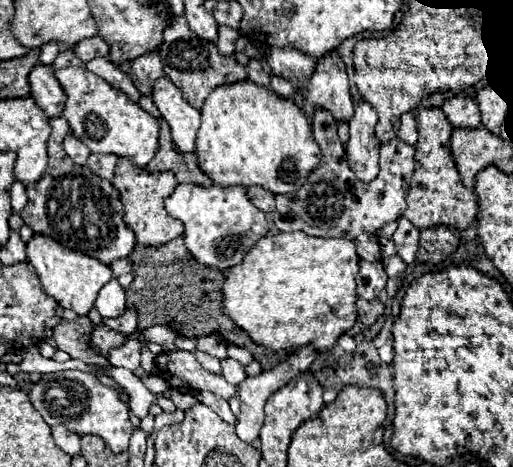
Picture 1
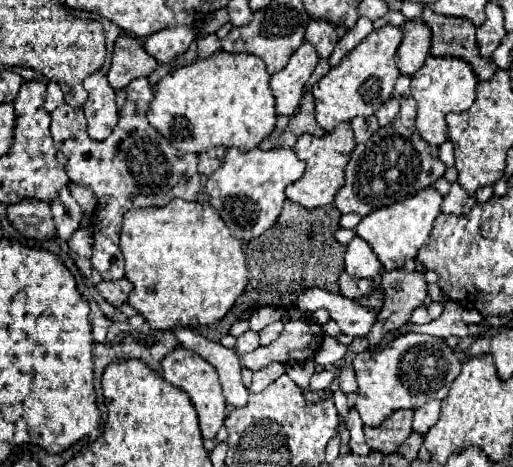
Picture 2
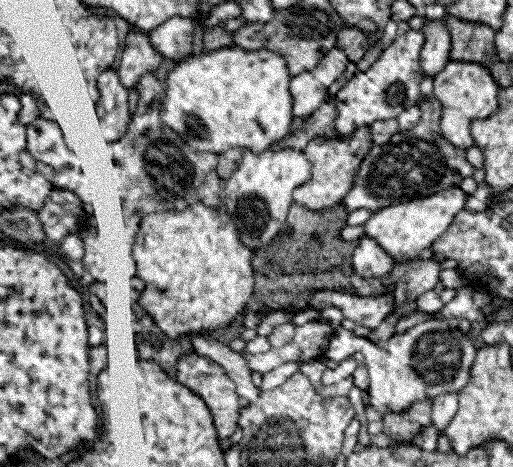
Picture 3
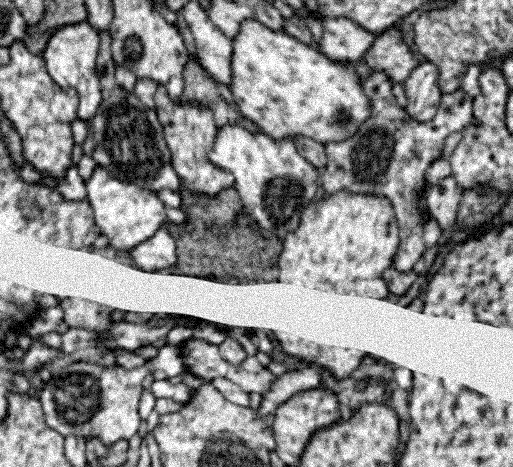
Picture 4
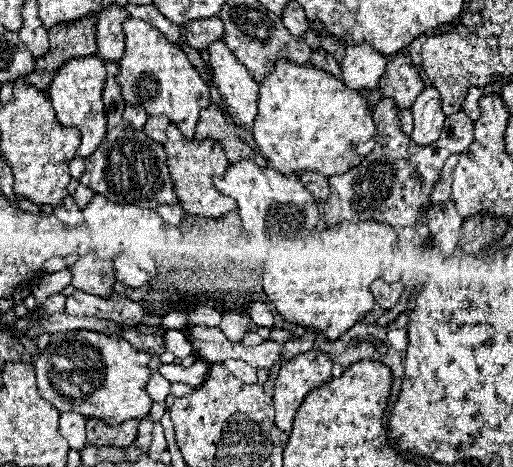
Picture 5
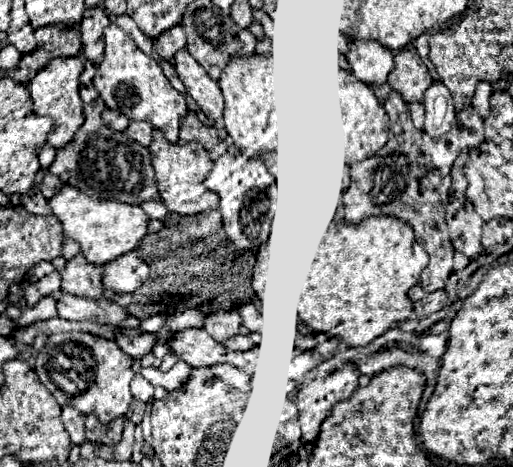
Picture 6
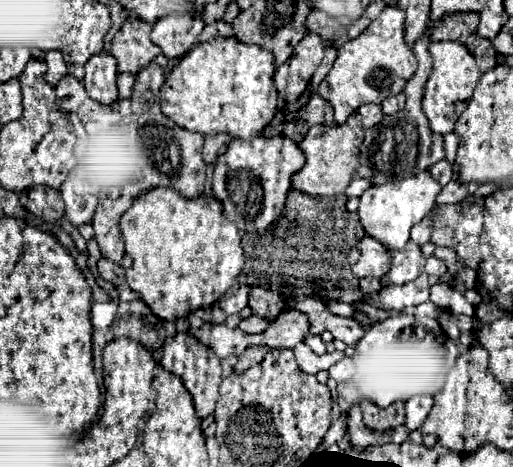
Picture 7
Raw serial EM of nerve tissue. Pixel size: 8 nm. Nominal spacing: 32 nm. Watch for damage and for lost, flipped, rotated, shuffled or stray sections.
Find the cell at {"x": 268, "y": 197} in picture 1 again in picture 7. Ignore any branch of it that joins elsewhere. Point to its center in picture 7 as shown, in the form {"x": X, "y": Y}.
{"x": 216, "y": 145}

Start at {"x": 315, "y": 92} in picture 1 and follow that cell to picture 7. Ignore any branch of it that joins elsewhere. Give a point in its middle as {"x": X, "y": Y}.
{"x": 131, "y": 47}

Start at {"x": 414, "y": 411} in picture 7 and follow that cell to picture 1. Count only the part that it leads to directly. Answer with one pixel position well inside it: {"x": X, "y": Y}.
{"x": 65, "y": 440}

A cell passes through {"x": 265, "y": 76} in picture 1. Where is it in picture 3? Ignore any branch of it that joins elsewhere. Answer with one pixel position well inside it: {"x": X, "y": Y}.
{"x": 218, "y": 38}

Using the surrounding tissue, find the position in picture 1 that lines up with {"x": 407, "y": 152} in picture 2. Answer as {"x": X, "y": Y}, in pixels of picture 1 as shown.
{"x": 58, "y": 193}

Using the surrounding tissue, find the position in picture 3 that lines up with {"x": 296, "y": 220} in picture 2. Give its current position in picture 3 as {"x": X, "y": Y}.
{"x": 300, "y": 222}

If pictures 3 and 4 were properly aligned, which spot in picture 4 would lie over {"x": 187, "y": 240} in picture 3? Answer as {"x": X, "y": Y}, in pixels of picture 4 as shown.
{"x": 349, "y": 225}

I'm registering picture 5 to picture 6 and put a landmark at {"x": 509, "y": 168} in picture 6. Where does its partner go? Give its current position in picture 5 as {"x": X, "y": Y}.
{"x": 495, "y": 168}

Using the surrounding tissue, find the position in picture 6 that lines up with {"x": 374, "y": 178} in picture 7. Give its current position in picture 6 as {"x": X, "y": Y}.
{"x": 134, "y": 196}

